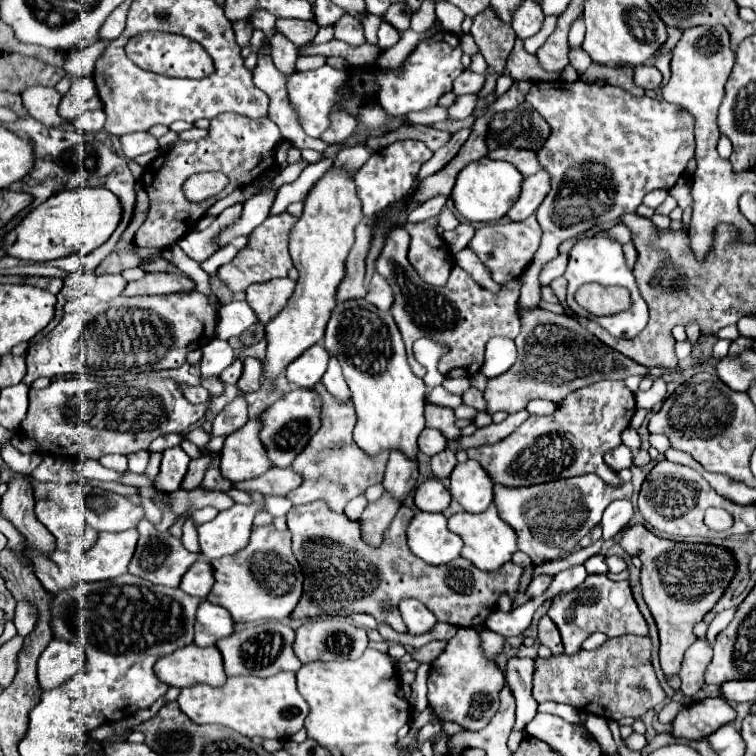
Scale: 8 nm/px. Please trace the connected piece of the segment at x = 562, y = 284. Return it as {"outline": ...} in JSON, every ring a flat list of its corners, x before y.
{"outline":[[562,276,553,280,550,283,550,287,554,291,555,295,558,297,560,304,564,307,566,311,566,315,568,317,574,318,576,314,572,311,572,309,566,303,566,293,567,293,567,281]]}

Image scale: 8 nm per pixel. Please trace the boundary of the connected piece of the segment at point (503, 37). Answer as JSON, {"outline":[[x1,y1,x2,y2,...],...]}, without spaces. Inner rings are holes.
{"outline":[[488,7,474,17,470,35,474,37,476,45,480,47,480,53,484,55,488,67,494,67,496,75,500,75,504,71,506,57,510,55,510,51,514,47,512,35,516,35,516,33,512,31,512,27,508,23,504,23,494,13,492,7]]}

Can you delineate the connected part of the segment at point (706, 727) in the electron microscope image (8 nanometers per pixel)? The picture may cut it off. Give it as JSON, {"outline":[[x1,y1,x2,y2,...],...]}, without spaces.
{"outline":[[704,699,688,705,674,719,674,737,682,739,704,739,712,735,718,727,728,725,736,719,736,711,724,699]]}

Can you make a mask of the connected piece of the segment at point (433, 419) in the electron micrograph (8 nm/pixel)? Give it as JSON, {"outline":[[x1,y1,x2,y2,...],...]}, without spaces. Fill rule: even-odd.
{"outline":[[426,403,426,427,438,429,448,441,458,439,462,435,460,427,456,427,456,415,450,407,440,407,434,403]]}

